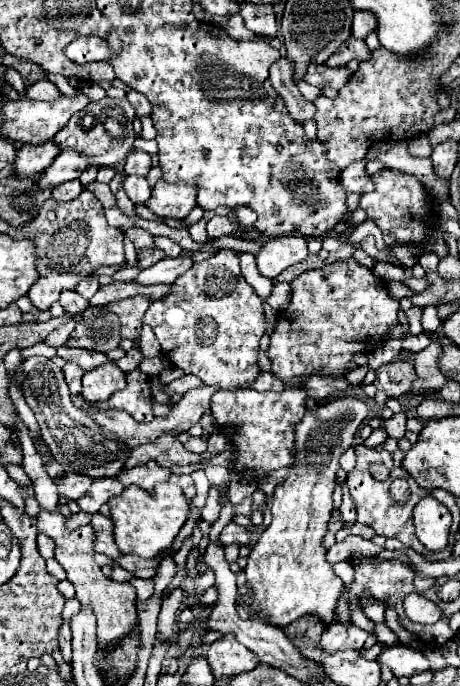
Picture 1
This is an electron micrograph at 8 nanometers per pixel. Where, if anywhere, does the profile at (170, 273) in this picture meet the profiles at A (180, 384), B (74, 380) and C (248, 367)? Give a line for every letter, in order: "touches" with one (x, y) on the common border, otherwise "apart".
A: apart
B: apart
C: touches (182, 274)

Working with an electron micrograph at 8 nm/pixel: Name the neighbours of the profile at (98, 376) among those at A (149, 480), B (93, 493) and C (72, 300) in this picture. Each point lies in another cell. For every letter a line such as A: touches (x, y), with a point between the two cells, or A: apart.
A: apart
B: apart
C: apart

